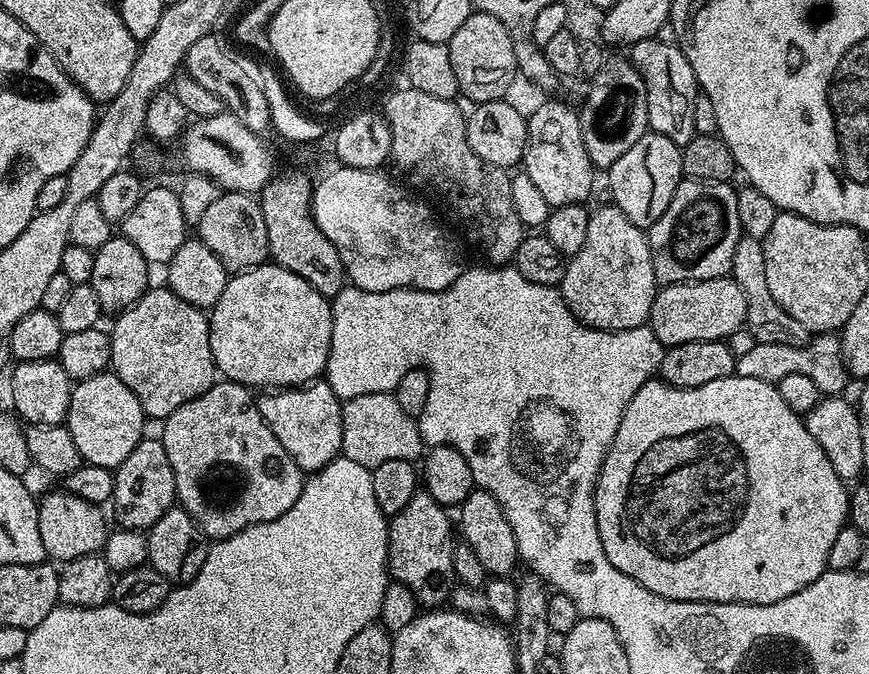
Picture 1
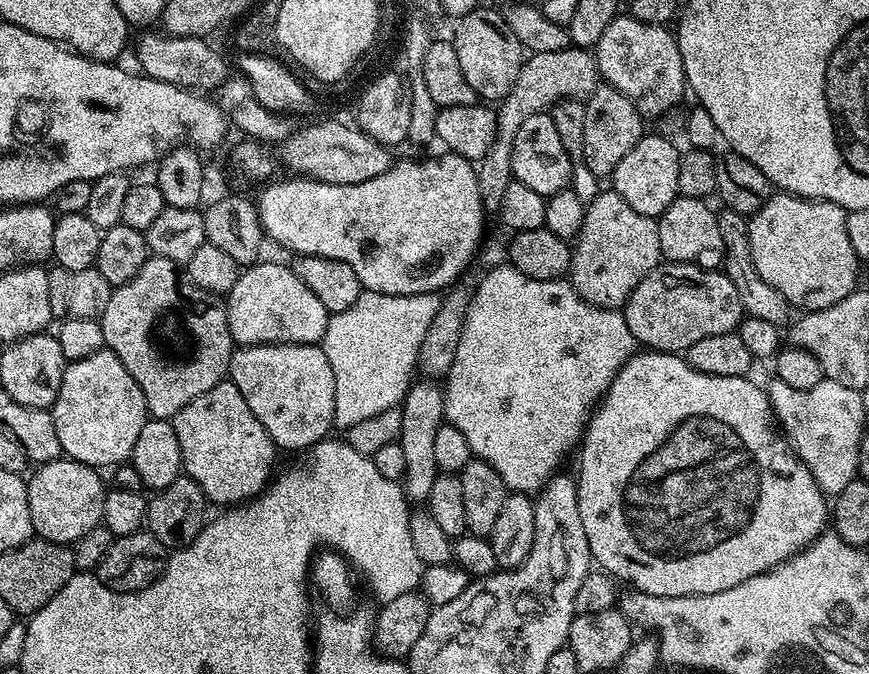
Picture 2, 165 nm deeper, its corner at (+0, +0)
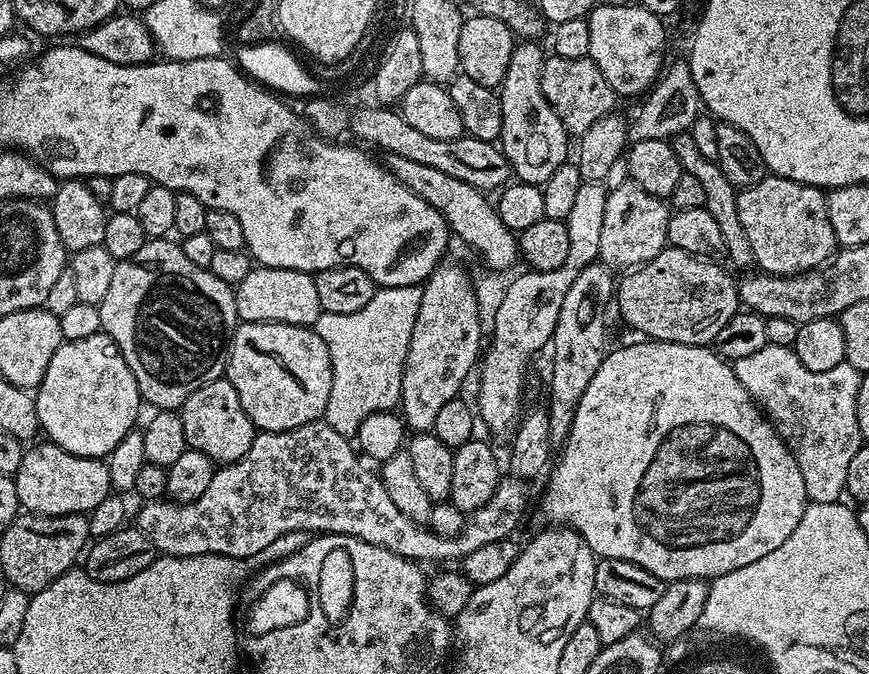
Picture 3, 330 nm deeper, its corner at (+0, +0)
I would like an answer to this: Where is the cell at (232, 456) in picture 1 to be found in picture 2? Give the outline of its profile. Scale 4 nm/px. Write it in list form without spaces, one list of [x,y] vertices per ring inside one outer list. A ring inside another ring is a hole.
[[[225,378],[210,390],[206,390],[206,394],[198,394],[198,398],[178,410],[171,422],[174,434],[178,434],[183,471],[190,478],[194,478],[194,482],[198,482],[205,501],[212,503],[213,500],[216,504],[224,504],[220,506],[236,506],[255,497],[269,483],[268,475],[276,464],[278,449],[272,443],[270,434],[266,434],[262,422],[254,418],[254,410],[246,406],[246,398],[242,398],[238,386],[234,386],[231,380]]]

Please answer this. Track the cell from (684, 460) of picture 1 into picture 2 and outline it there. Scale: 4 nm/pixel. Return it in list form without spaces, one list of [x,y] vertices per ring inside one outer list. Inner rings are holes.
[[[651,350],[633,354],[620,367],[614,382],[589,416],[579,452],[580,472],[576,482],[578,514],[582,514],[582,526],[586,530],[586,542],[592,551],[593,561],[609,576],[620,582],[625,580],[627,587],[637,592],[655,596],[701,596],[730,590],[738,586],[738,582],[775,570],[779,564],[817,540],[830,524],[829,501],[818,482],[814,482],[814,474],[810,474],[808,467],[796,457],[796,452],[778,427],[767,391],[761,385],[759,388],[748,376],[722,378],[702,374],[691,368],[680,354]]]

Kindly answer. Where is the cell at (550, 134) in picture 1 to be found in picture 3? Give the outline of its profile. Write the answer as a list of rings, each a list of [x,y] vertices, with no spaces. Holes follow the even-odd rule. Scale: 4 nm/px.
[[[520,42],[510,54],[506,78],[498,89],[502,106],[502,134],[498,144],[519,183],[543,186],[550,174],[554,174],[554,170],[558,170],[558,166],[569,159],[570,134],[542,94],[540,75],[544,69],[546,52],[538,45],[536,42]]]

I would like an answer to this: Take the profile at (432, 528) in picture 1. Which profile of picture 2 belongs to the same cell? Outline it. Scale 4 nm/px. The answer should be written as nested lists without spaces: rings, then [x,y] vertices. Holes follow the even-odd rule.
[[[417,379],[417,384],[410,383],[403,393],[399,405],[401,414],[401,432],[398,443],[402,446],[402,458],[406,462],[402,487],[409,501],[427,501],[430,489],[434,486],[434,478],[438,474],[434,462],[434,437],[437,436],[444,418],[444,390],[435,380]]]

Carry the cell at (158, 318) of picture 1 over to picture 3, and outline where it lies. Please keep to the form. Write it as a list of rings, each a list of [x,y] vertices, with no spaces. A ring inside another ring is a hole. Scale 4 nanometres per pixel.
[[[149,238],[138,254],[117,260],[106,298],[98,305],[102,331],[116,343],[138,382],[145,405],[176,410],[206,382],[225,375],[228,341],[236,330],[236,293],[213,272],[194,266],[179,243]]]

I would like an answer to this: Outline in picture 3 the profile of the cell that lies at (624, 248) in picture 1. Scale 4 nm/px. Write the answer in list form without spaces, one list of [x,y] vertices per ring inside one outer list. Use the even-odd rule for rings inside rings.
[[[625,179],[623,183],[609,191],[606,214],[602,218],[600,260],[613,270],[631,270],[650,262],[663,248],[669,247],[669,205],[659,196],[646,194],[646,190],[632,180]]]

